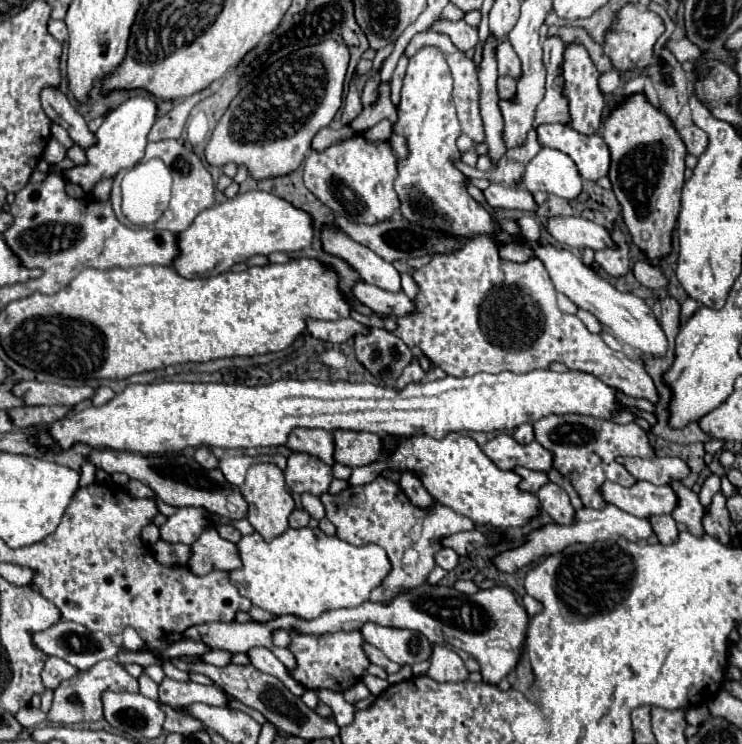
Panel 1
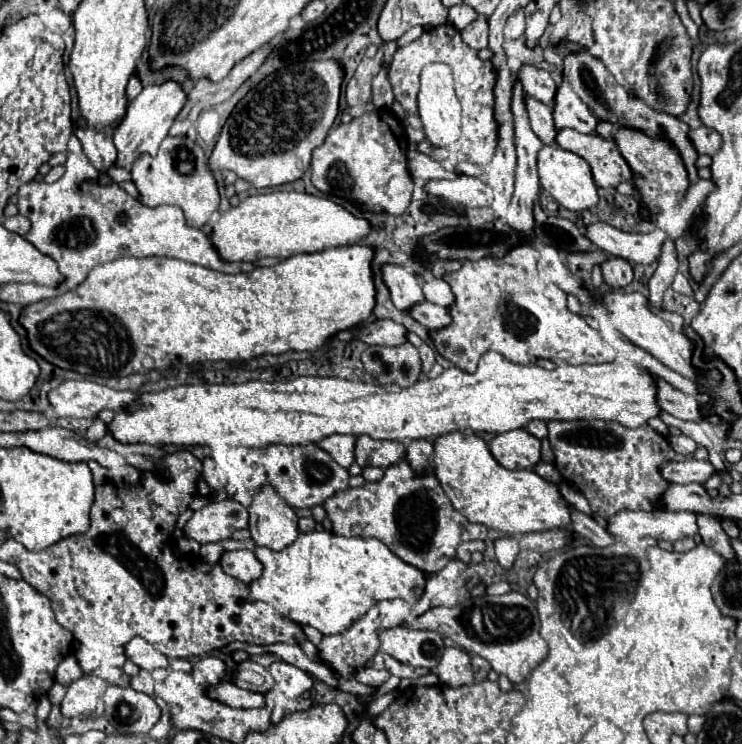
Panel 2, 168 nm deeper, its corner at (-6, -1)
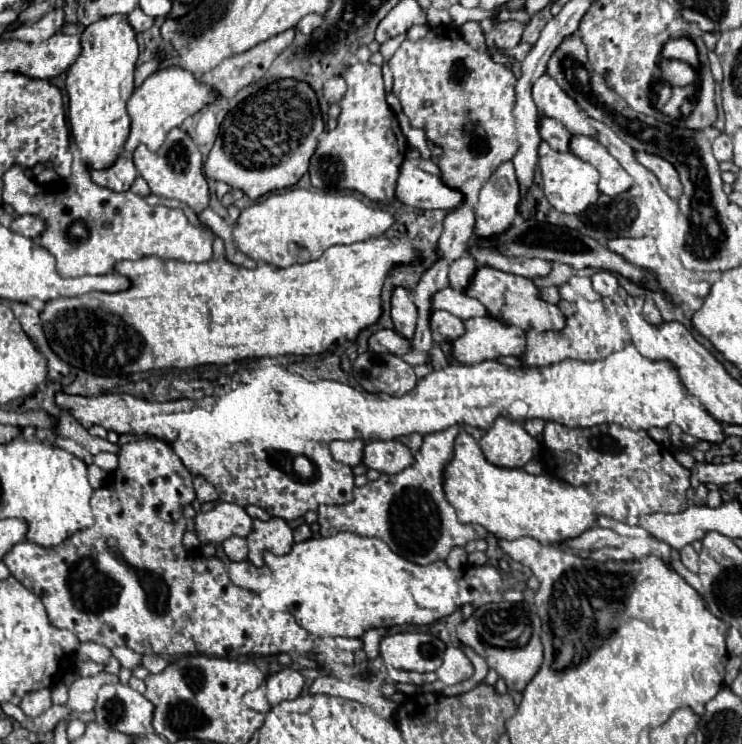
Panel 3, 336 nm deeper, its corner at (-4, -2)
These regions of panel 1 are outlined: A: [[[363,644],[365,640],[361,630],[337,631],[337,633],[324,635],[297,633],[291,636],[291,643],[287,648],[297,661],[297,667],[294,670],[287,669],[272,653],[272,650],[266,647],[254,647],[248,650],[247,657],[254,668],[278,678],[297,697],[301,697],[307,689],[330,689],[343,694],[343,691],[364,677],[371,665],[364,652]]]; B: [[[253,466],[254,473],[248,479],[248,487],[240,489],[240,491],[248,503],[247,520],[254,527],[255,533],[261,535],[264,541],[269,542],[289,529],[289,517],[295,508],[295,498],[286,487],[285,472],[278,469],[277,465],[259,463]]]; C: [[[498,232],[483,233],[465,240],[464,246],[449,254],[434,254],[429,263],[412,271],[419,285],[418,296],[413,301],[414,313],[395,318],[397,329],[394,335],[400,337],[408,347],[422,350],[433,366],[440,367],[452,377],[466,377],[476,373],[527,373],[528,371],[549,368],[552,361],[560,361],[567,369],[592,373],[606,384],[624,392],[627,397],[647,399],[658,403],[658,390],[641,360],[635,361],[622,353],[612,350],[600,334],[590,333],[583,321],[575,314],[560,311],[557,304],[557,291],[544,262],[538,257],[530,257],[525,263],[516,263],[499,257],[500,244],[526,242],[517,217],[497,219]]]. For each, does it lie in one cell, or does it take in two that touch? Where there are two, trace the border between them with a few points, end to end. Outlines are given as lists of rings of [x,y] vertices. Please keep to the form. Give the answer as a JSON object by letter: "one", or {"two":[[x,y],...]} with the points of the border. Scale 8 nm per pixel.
{"A":{"two":[[290,670],[289,673],[306,689]]},"B":"one","C":"one"}

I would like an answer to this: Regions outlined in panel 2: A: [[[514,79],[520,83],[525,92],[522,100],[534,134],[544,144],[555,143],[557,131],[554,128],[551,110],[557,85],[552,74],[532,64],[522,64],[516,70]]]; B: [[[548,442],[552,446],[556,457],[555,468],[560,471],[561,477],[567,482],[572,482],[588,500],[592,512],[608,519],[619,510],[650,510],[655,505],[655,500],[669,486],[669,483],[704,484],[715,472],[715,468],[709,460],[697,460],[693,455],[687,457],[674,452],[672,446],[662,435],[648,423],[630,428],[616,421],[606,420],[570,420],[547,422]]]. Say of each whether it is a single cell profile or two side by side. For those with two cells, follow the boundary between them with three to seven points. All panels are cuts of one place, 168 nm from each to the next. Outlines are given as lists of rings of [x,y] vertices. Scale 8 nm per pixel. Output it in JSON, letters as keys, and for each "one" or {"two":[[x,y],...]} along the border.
{"A":{"two":[[525,93],[541,101],[548,101],[551,104]]},"B":{"two":[[684,456],[681,460],[665,461],[657,468],[658,472],[668,483]]}}

